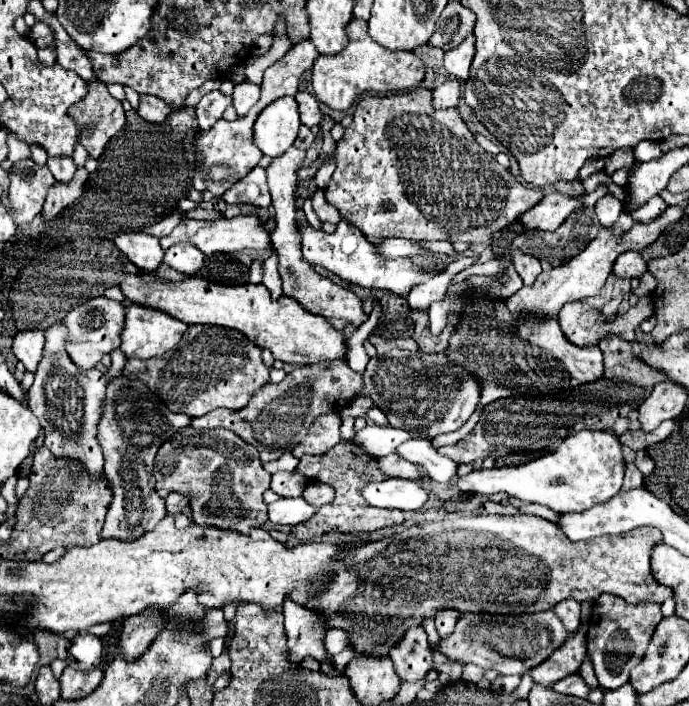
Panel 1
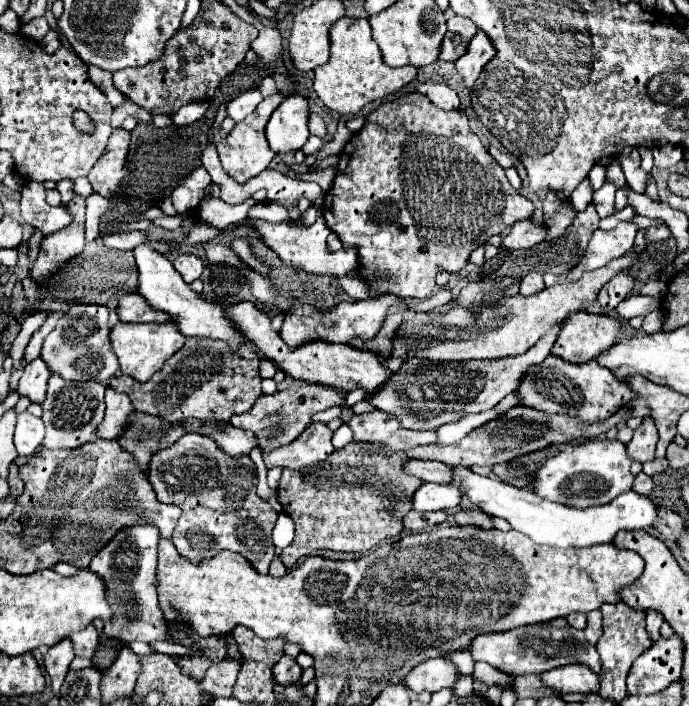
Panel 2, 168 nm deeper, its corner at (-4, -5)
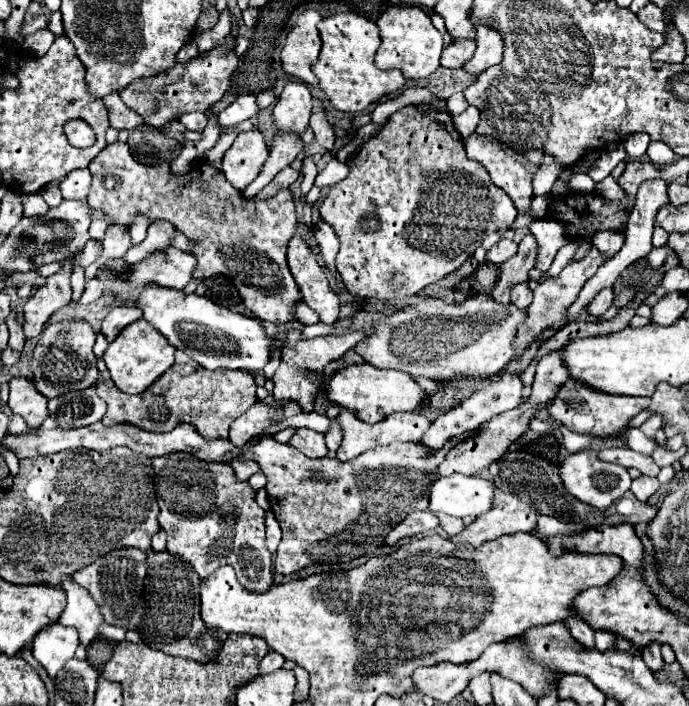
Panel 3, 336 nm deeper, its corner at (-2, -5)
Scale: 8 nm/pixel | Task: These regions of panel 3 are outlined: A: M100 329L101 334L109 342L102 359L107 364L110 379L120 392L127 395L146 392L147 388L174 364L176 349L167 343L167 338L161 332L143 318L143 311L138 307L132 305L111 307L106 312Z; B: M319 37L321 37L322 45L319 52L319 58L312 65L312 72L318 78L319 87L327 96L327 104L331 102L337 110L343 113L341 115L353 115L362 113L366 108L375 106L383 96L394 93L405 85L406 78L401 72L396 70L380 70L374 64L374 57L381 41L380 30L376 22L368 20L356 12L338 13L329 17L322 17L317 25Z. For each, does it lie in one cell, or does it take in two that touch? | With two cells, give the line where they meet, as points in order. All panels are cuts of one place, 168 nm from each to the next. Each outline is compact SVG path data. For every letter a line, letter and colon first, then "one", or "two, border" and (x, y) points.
A: two, border (142, 317), (129, 323), (109, 343)
B: one

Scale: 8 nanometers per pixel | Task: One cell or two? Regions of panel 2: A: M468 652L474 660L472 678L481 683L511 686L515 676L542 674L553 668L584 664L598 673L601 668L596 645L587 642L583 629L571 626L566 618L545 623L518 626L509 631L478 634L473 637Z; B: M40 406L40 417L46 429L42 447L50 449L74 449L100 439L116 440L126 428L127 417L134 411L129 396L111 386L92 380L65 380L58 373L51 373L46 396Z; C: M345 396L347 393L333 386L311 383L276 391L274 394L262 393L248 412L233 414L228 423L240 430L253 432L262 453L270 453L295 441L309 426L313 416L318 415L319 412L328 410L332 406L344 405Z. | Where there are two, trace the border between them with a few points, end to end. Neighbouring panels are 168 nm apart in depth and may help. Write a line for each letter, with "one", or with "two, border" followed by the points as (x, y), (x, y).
A: two, border (474, 663), (484, 661), (513, 677)
B: two, border (106, 385), (103, 394), (105, 405), (104, 418), (97, 427), (100, 438)
C: one

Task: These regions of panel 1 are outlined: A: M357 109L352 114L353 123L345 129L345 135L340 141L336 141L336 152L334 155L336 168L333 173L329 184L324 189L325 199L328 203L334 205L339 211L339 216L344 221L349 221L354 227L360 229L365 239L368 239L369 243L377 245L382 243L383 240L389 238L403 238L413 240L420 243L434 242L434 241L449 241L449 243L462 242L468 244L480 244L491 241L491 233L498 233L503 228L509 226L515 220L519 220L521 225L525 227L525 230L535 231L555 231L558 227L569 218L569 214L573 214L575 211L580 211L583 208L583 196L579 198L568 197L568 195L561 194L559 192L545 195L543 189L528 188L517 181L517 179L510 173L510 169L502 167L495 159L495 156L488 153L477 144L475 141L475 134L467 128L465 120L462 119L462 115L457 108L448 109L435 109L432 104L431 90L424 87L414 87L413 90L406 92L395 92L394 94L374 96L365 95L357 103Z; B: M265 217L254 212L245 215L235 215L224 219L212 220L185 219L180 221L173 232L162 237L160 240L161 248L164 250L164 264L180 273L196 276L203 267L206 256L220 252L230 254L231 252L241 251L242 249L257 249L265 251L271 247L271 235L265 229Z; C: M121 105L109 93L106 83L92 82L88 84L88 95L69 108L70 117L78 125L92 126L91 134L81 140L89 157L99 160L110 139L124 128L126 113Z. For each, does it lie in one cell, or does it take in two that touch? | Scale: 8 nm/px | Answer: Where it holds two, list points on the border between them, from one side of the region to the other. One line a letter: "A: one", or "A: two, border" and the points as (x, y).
A: two, border (544, 193), (531, 206), (518, 219)
B: two, border (164, 250), (177, 242), (189, 242), (196, 246), (205, 256)
C: one

